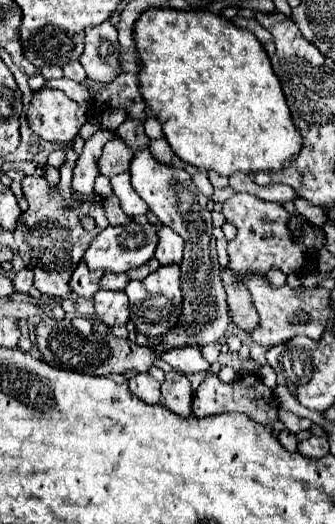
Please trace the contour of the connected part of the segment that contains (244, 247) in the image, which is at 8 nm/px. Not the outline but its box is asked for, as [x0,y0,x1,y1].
[223,194,307,274]

